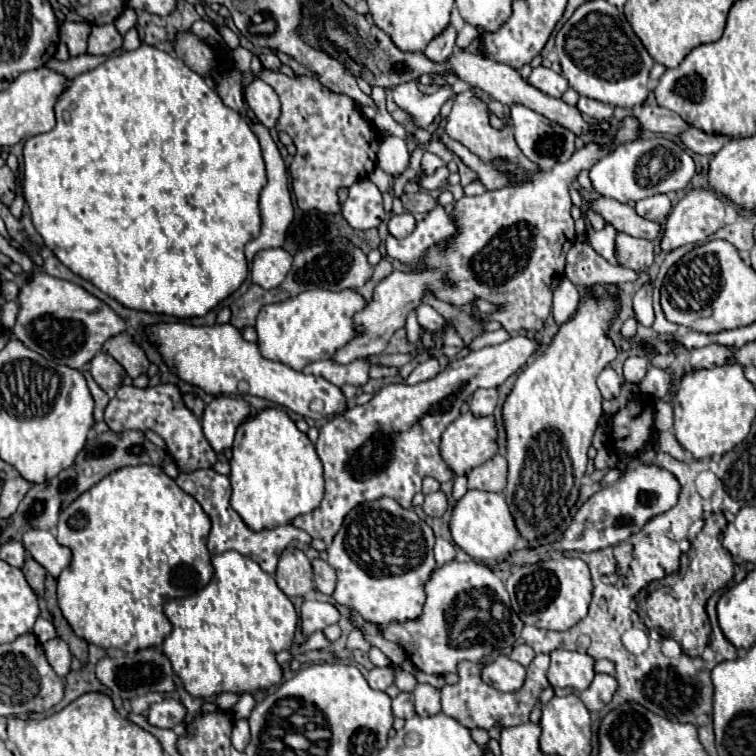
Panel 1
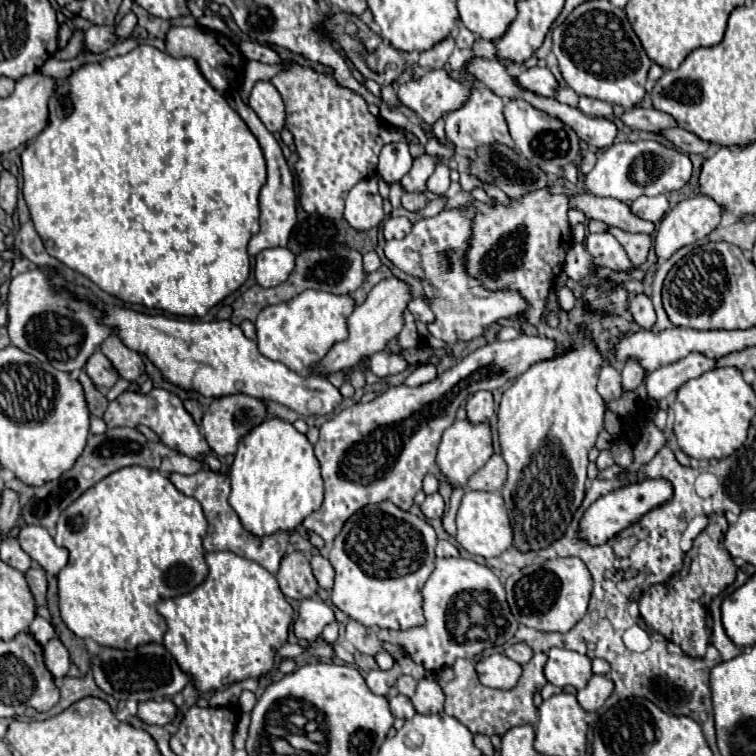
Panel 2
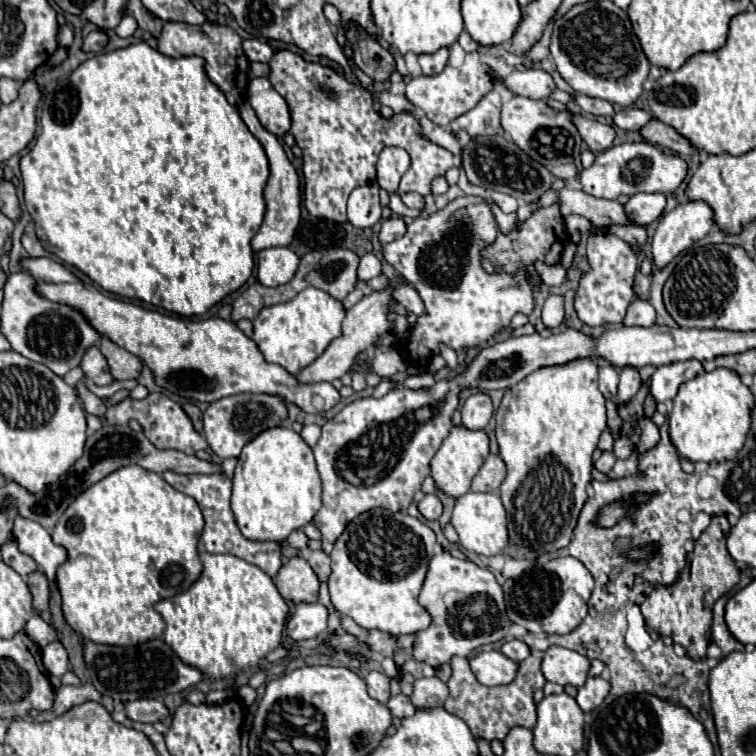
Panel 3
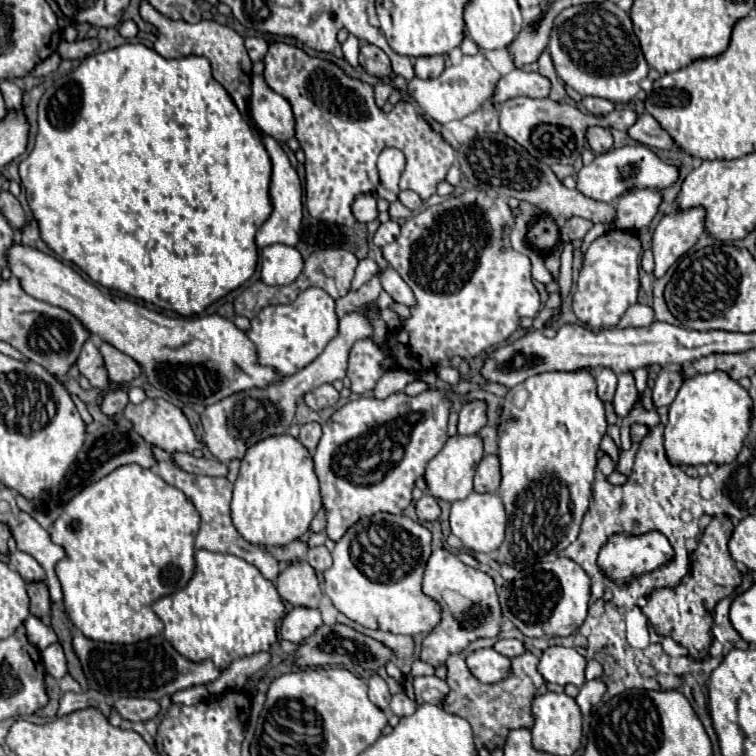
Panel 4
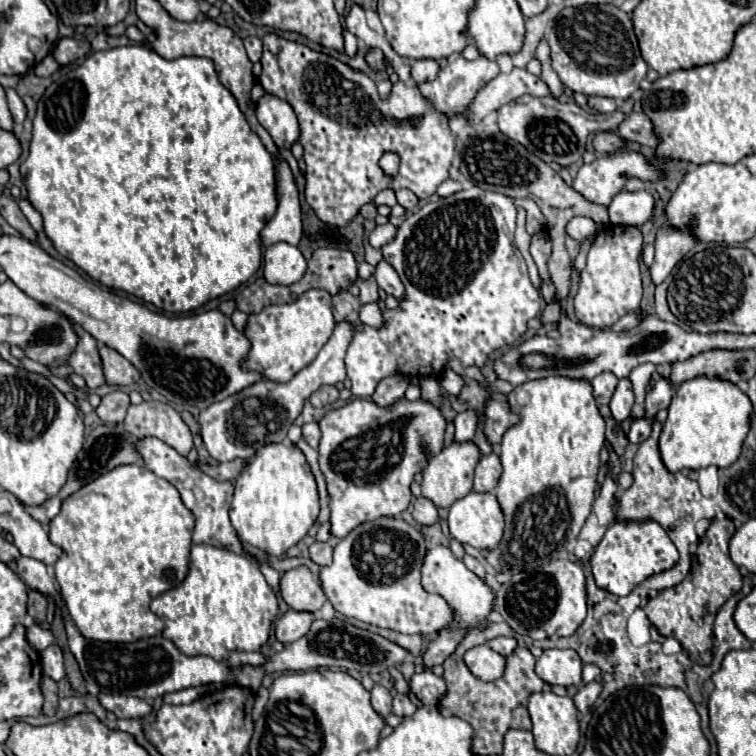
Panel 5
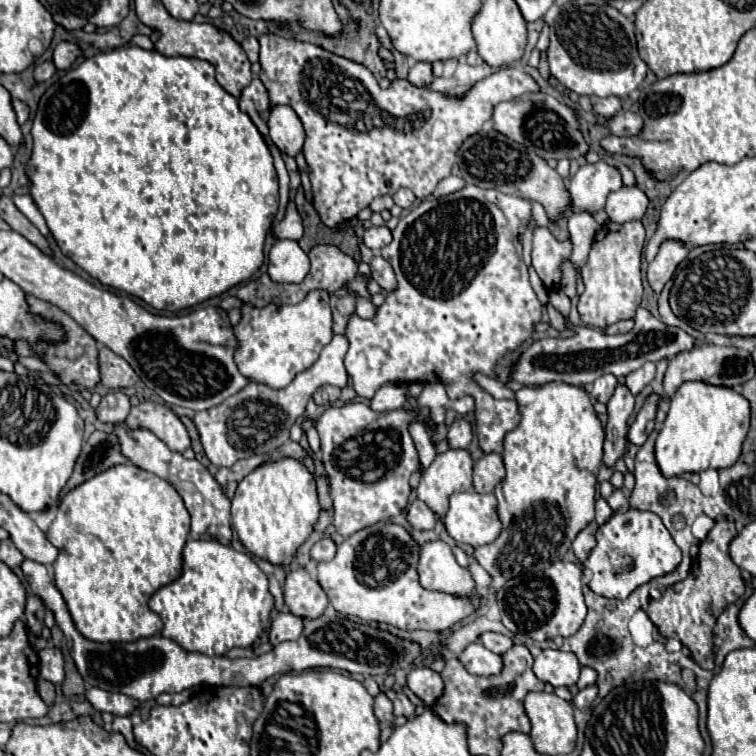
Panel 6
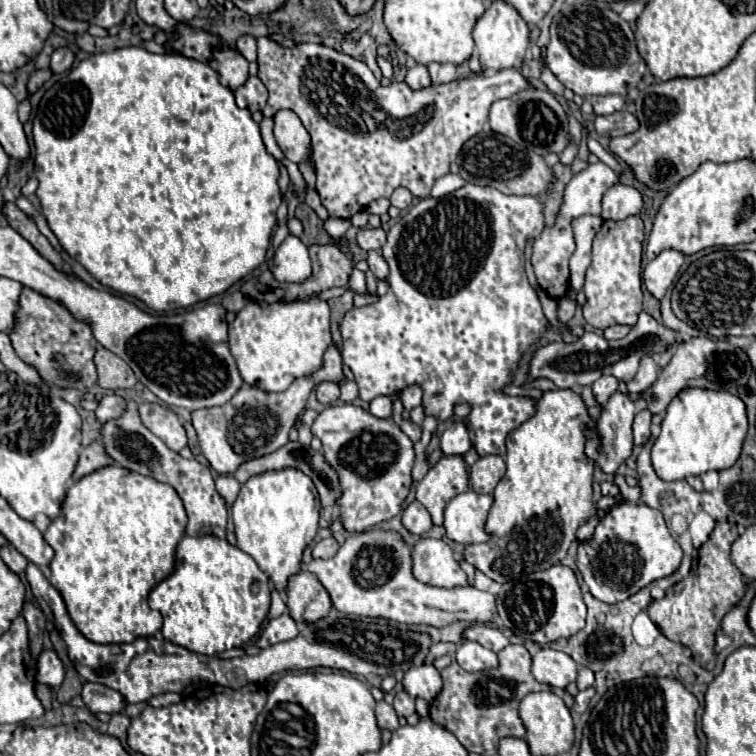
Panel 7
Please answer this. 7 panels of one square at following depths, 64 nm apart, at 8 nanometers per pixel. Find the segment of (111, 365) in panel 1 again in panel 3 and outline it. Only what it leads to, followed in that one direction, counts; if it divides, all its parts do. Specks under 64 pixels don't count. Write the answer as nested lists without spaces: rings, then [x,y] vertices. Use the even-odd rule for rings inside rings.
[[[92,346],[86,352],[86,356],[82,358],[80,368],[82,368],[84,376],[88,380],[92,380],[94,384],[98,384],[98,386],[106,386],[106,384],[114,382],[114,378],[110,374],[110,368],[108,368],[108,362],[106,362],[106,358],[102,356],[102,352],[96,346]]]

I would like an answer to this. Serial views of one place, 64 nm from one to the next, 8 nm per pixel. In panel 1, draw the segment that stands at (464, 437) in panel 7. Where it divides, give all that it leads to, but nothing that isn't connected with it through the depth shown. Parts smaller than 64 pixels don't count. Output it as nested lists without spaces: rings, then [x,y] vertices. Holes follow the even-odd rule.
[[[480,388],[474,392],[472,400],[470,400],[470,410],[476,416],[488,416],[494,412],[498,402],[498,390],[496,388]]]

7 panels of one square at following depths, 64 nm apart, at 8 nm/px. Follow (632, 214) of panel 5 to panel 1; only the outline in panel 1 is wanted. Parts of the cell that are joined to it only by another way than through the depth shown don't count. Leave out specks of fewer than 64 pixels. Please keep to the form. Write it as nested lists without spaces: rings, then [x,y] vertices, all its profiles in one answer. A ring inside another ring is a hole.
[[[656,194],[656,196],[650,196],[650,198],[636,202],[636,212],[642,218],[654,220],[658,224],[666,222],[666,216],[670,214],[670,210],[672,210],[672,204],[670,204],[670,198],[666,194]]]

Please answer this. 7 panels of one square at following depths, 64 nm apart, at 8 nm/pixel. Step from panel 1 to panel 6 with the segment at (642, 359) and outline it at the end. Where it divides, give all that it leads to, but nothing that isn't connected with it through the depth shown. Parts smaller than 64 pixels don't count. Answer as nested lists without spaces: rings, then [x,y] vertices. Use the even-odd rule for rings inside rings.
[[[624,384],[616,386],[614,396],[608,402],[608,424],[604,442],[604,466],[612,466],[626,452],[628,418],[634,414],[634,396]]]

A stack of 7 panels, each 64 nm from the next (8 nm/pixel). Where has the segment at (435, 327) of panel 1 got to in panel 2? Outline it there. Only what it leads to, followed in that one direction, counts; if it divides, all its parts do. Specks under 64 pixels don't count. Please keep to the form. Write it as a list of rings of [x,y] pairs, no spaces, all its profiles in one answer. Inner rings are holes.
[[[414,298],[414,300],[408,304],[408,310],[414,314],[416,320],[420,320],[420,322],[424,322],[424,324],[430,324],[432,320],[436,320],[432,308],[430,308],[422,298]]]

